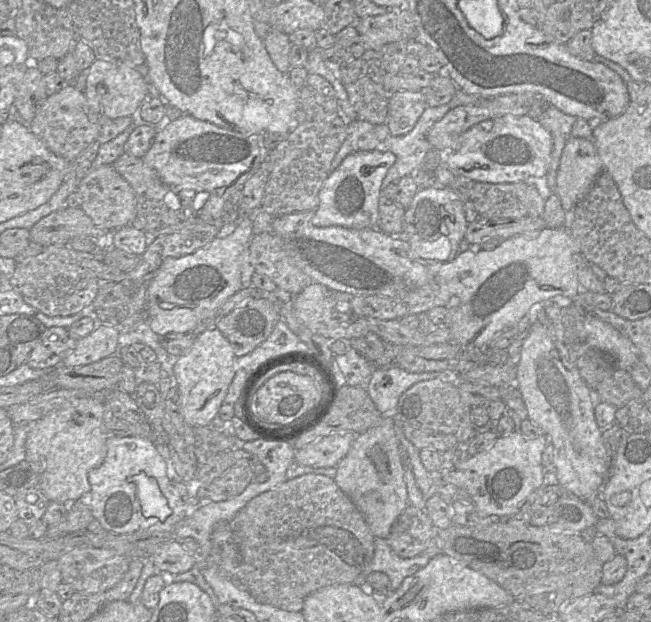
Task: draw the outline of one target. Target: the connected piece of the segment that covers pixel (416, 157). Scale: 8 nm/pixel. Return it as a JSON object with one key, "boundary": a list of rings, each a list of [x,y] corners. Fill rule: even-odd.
{"boundary":[[[448,104],[437,107],[426,107],[415,127],[402,136],[390,136],[380,142],[376,149],[390,151],[396,156],[396,162],[388,170],[381,192],[392,182],[404,176],[414,176],[421,171],[422,162],[432,148],[427,140],[431,127],[450,110]]]}

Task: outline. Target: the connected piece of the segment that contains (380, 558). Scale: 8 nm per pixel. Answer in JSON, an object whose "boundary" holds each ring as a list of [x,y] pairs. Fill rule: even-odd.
{"boundary":[[[375,537],[373,558],[363,572],[368,575],[375,571],[385,573],[389,577],[389,592],[393,592],[406,577],[424,568],[429,561],[430,558],[422,554],[413,558],[402,558],[393,552],[387,539]]]}

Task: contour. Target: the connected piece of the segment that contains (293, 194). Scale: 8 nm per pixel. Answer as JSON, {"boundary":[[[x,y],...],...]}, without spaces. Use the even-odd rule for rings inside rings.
{"boundary":[[[339,115],[321,122],[305,121],[293,128],[270,153],[271,172],[261,208],[273,217],[315,210],[319,192],[331,173],[331,163],[347,136],[349,120]]]}

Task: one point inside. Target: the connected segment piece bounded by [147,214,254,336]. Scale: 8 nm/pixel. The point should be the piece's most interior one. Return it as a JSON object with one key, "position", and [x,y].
{"position":[185,290]}

